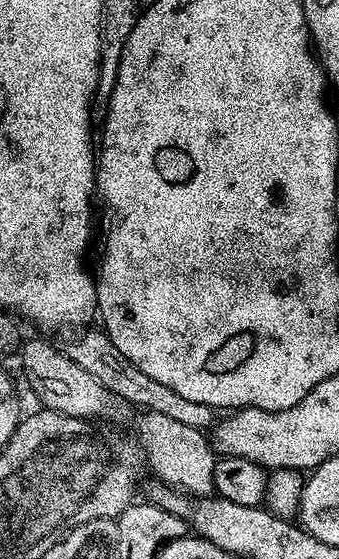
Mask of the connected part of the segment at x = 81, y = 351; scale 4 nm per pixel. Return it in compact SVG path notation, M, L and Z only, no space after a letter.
M88 329L79 332L82 333L80 335L65 336L68 338L63 342L61 341L60 348L66 357L72 359L73 362L79 363L80 367L84 367L86 371L104 383L114 396L121 400L123 398L136 405L142 405L141 408L150 410L151 412L167 415L170 419L176 419L177 422L185 423L187 427L192 427L193 429L206 431L215 424L216 413L211 406L204 403L196 403L192 399L184 399L182 395L176 394L176 391L172 391L170 387L165 387L162 383L156 383L155 380L149 379L138 369L129 369L127 366L120 364L119 360L113 355L114 345L110 337L103 330L92 330Z

